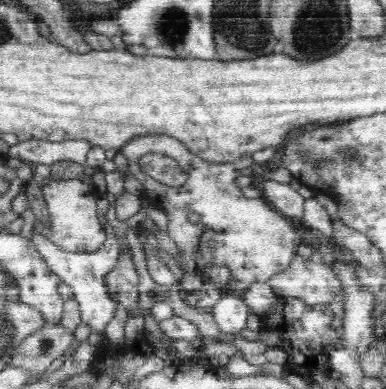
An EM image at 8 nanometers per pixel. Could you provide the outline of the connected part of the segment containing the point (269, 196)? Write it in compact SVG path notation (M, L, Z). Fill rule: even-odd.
M267 181L262 186L263 198L271 203L273 209L289 218L304 220L306 199L299 192L293 190L290 184Z

